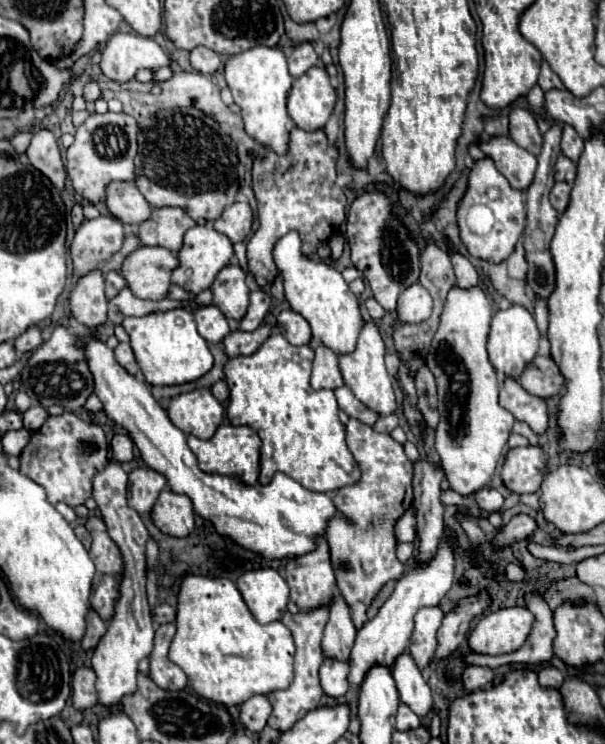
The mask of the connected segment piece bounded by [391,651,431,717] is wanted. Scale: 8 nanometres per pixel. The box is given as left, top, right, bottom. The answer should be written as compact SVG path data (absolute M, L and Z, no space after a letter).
M409 651L397 657L391 673L399 691L399 699L405 705L409 705L419 717L427 715L427 711L431 709L431 691L429 691L427 681L421 675L421 669L409 655Z

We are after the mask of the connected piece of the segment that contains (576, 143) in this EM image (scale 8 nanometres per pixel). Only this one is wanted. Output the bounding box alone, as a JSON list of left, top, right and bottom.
[561,125,583,163]

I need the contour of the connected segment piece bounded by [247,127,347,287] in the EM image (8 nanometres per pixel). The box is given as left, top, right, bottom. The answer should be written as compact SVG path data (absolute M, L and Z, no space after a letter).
M299 127L291 129L289 149L283 155L267 149L263 157L253 161L253 193L257 199L257 217L259 229L247 243L247 259L249 269L255 275L255 281L265 287L273 281L279 273L271 251L279 237L287 231L295 229L301 235L305 255L313 255L319 241L327 241L339 225L345 221L347 197L341 187L335 185L337 181L337 159L339 151L333 143L329 143L323 129L307 133Z

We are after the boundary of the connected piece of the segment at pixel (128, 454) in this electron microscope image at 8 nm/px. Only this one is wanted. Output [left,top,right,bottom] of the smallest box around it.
[111,435,133,463]

